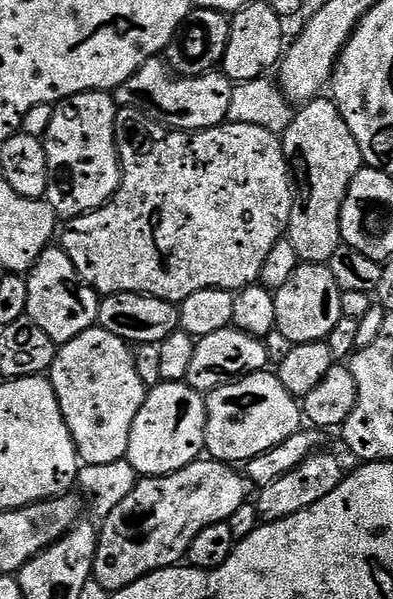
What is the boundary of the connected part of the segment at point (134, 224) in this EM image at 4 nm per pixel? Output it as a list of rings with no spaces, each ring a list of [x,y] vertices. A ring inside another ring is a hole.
[[[118,108],[121,186],[102,209],[72,218],[69,226],[60,230],[60,248],[75,263],[75,271],[99,295],[146,293],[174,303],[187,300],[195,291],[236,291],[258,284],[271,247],[286,236],[295,204],[295,181],[281,137],[261,126],[239,122],[200,131],[174,131],[145,117],[144,112]]]

